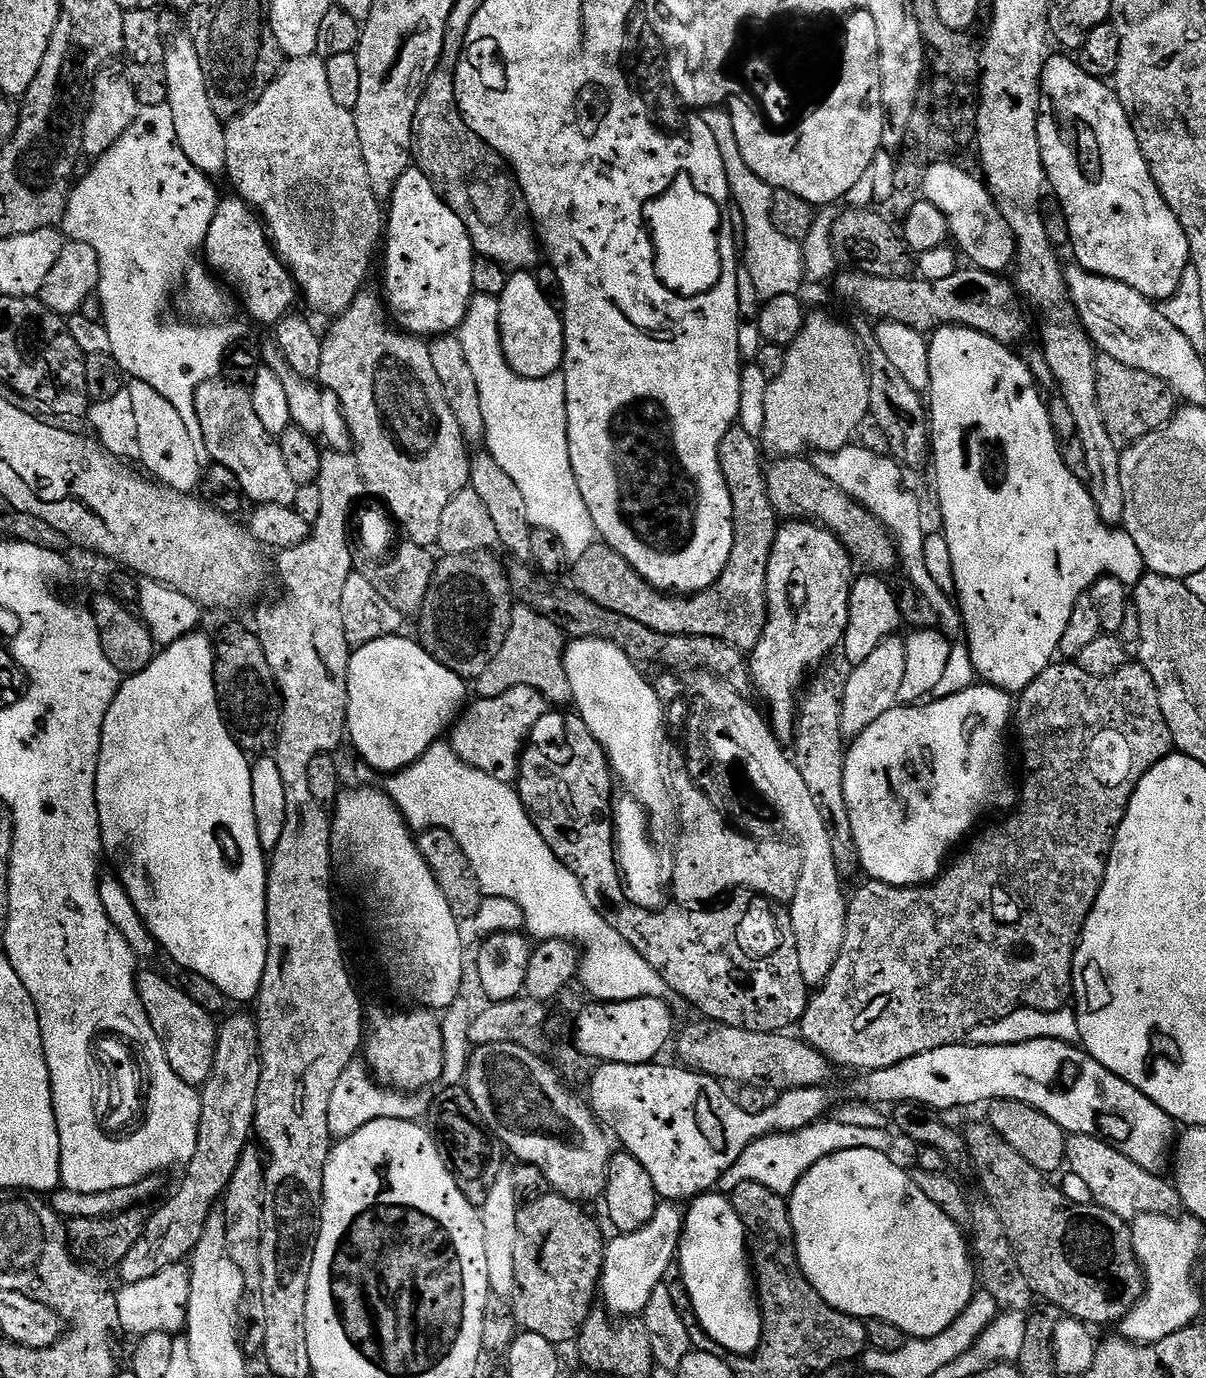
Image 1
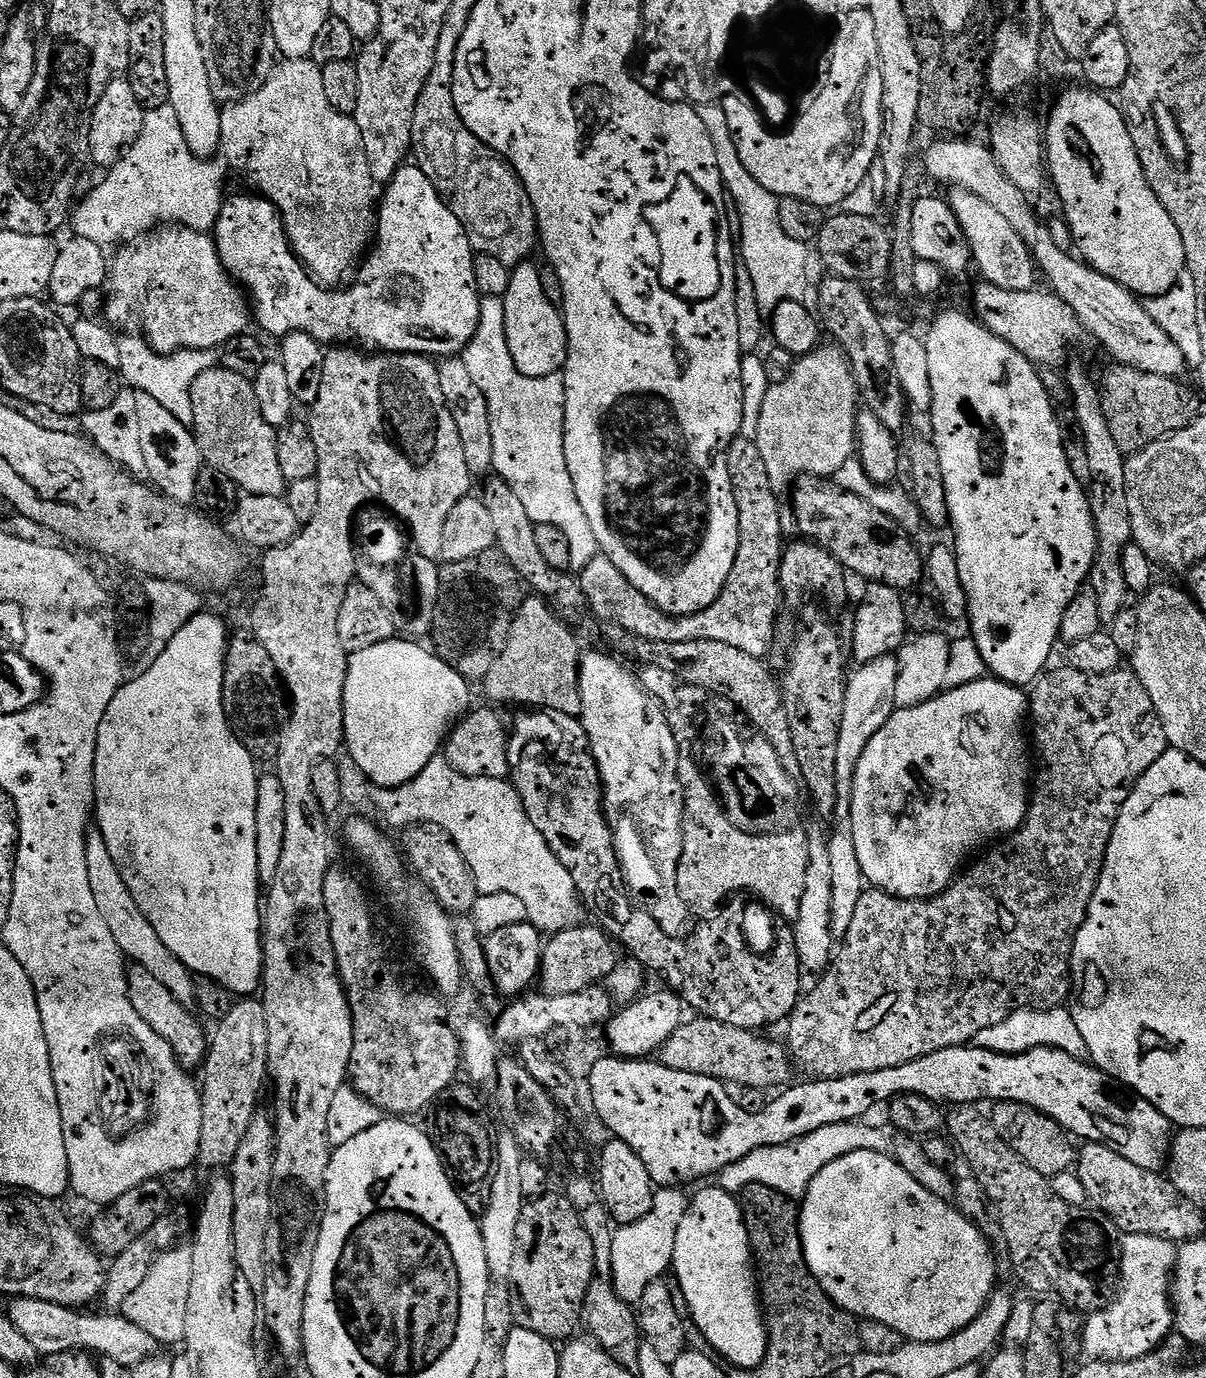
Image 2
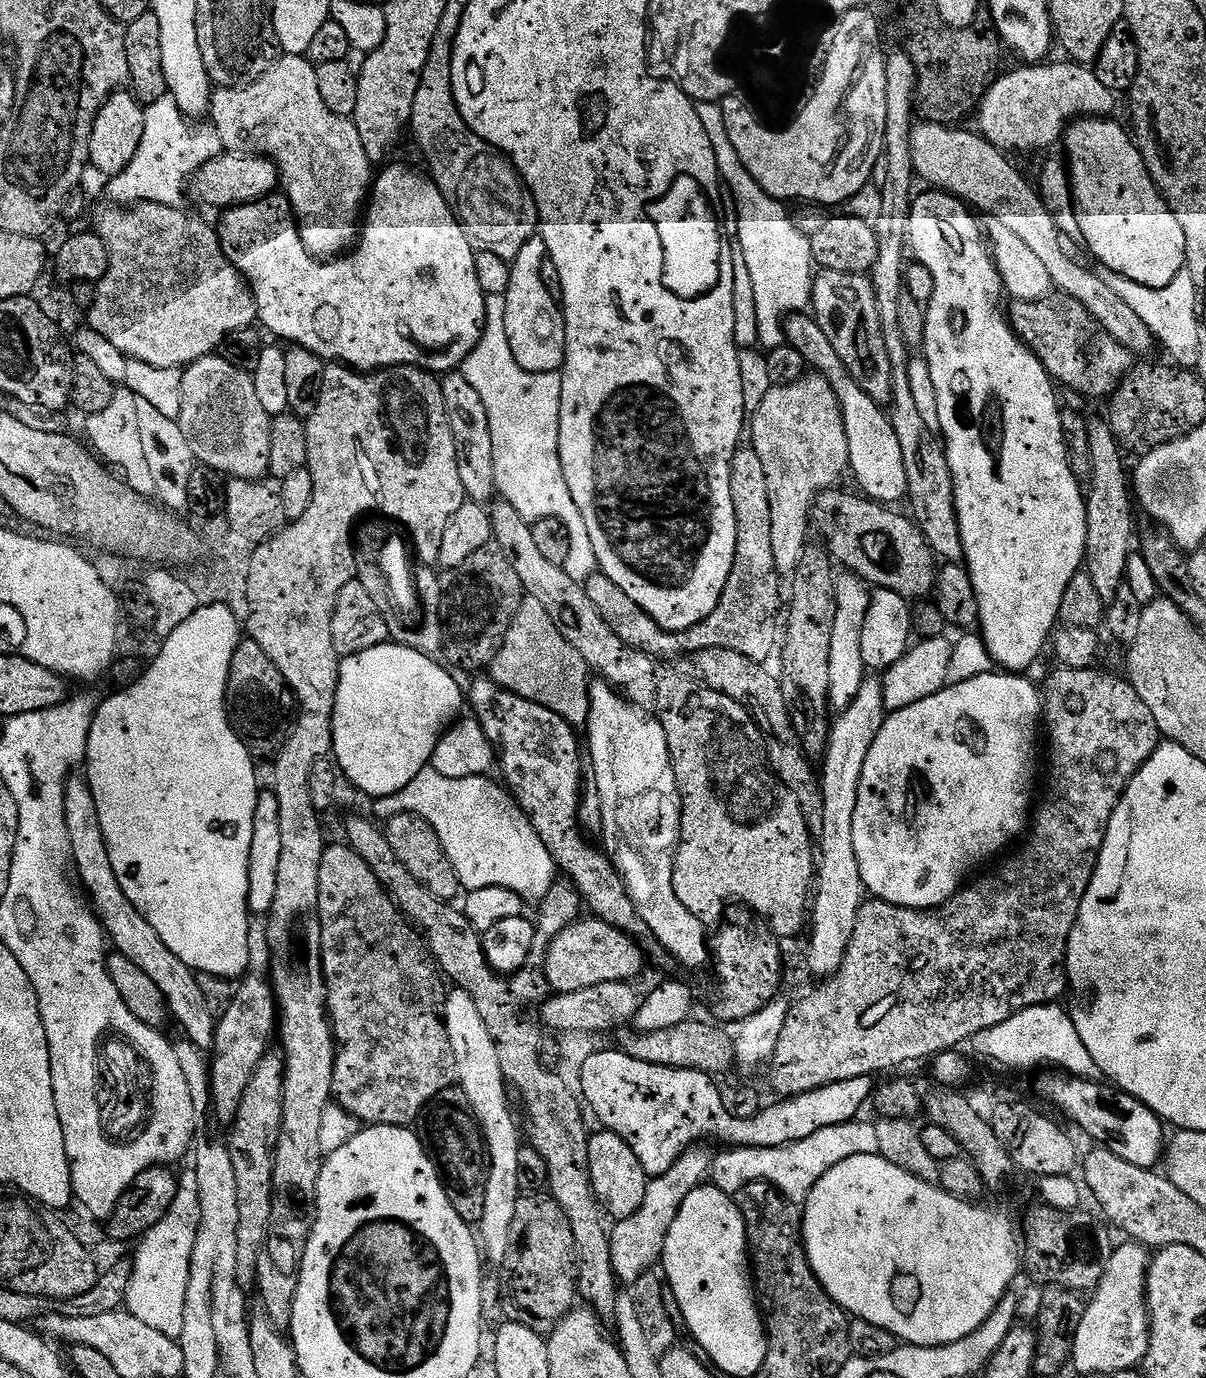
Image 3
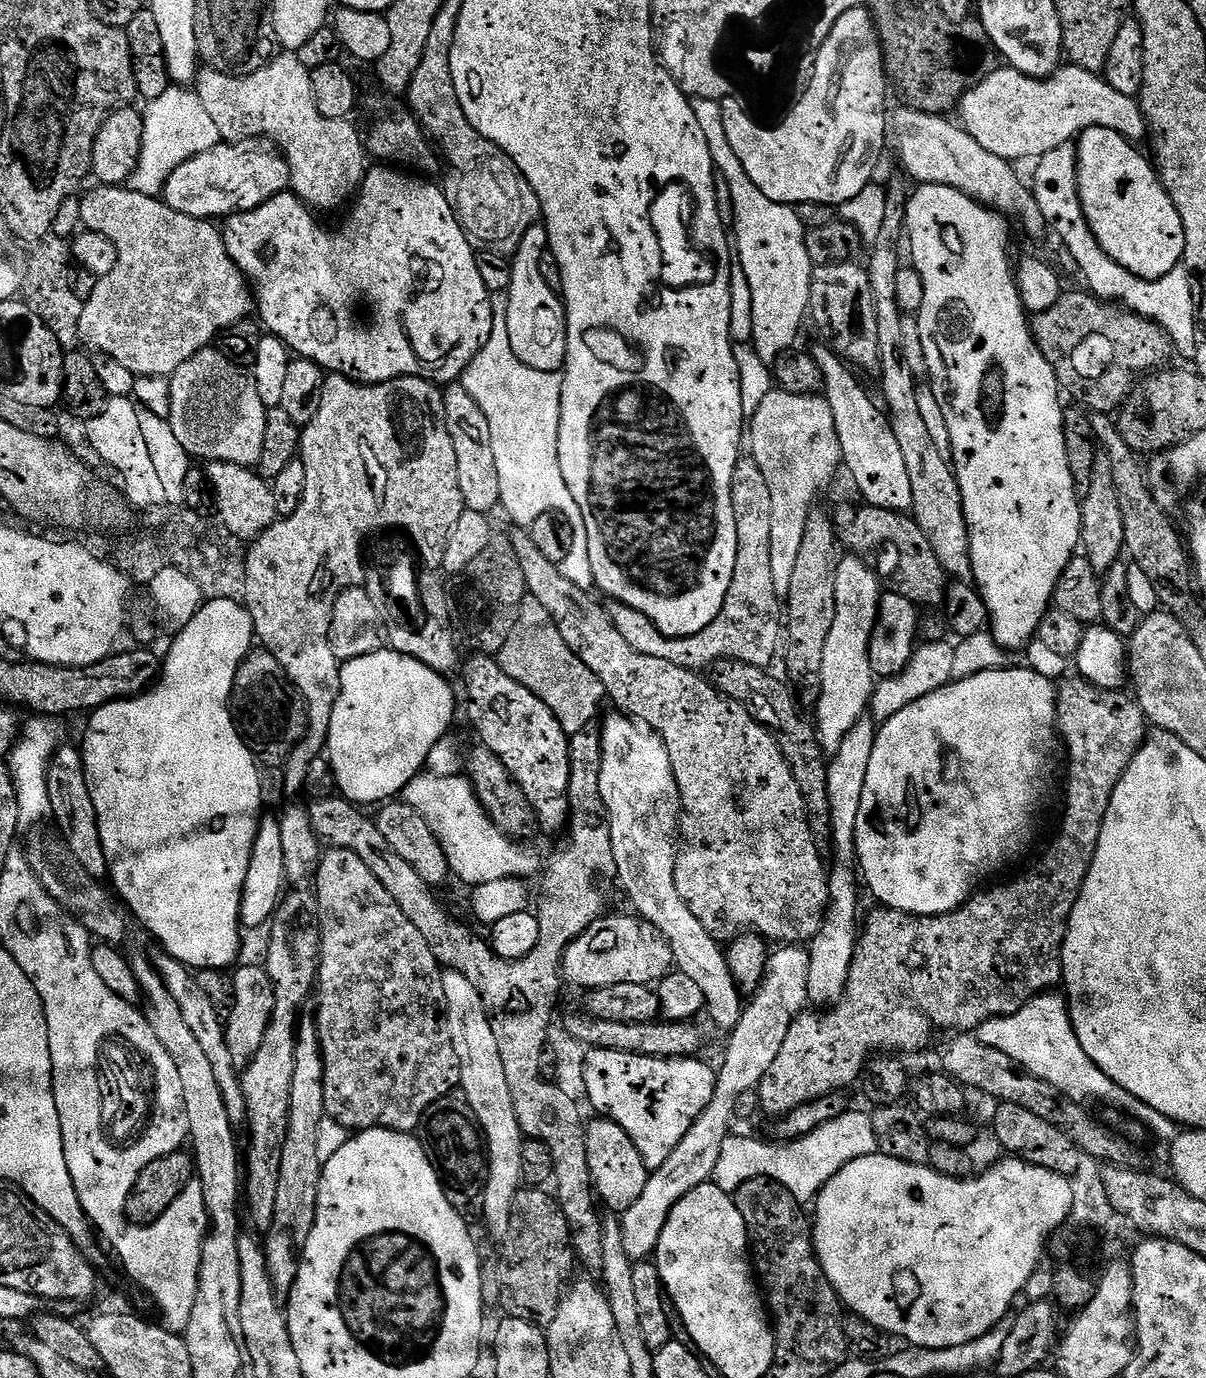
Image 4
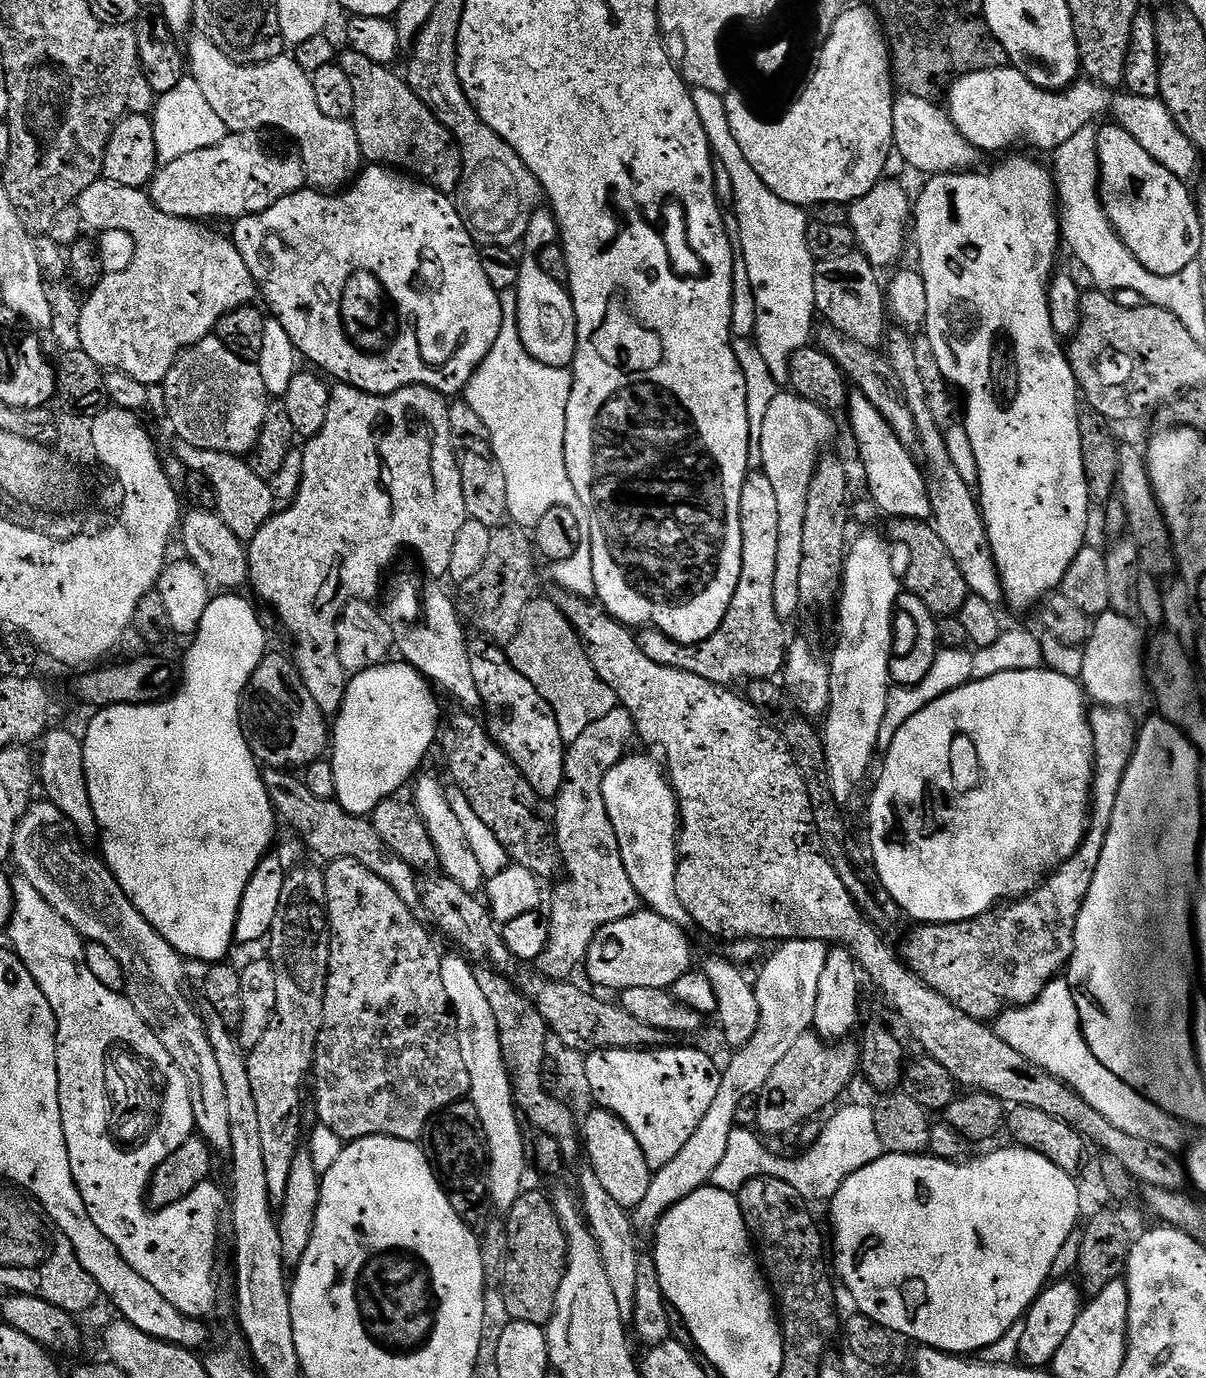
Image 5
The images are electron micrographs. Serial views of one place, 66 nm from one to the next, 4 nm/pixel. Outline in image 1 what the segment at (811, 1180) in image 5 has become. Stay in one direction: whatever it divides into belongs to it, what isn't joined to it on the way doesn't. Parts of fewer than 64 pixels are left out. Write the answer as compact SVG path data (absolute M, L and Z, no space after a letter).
M825 1118L815 1124L806 1126L797 1132L773 1132L755 1140L738 1162L726 1170L720 1179L718 1188L721 1193L730 1194L742 1182L758 1182L766 1186L766 1190L774 1190L774 1194L788 1198L798 1186L798 1182L822 1158L830 1158L830 1154L838 1154L842 1150L878 1150L891 1153L893 1133L884 1128L867 1128L864 1124L843 1124L840 1120Z

